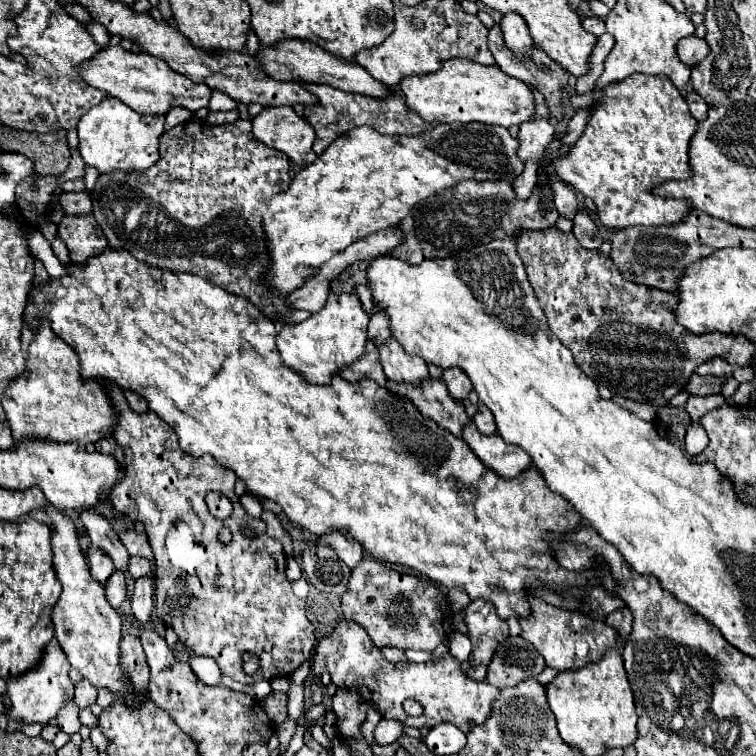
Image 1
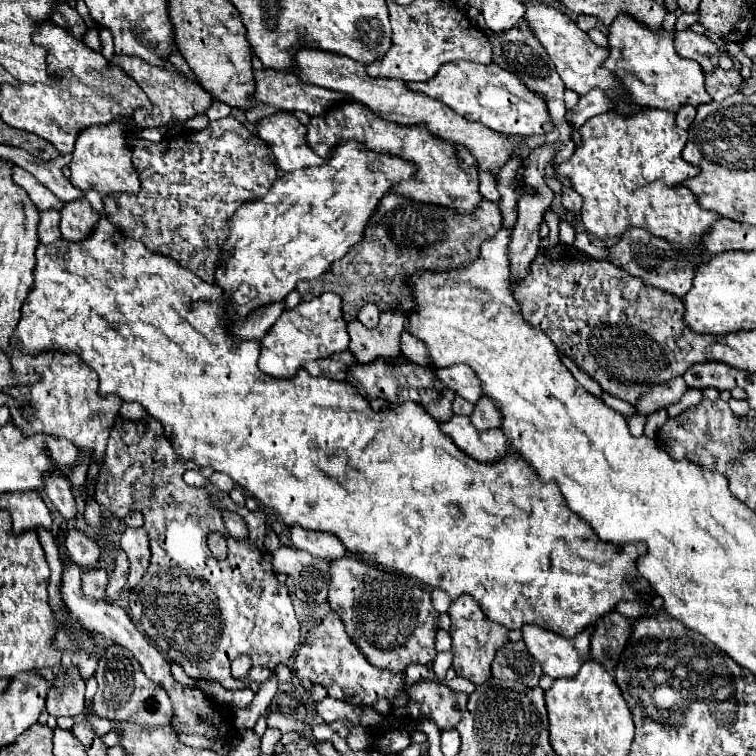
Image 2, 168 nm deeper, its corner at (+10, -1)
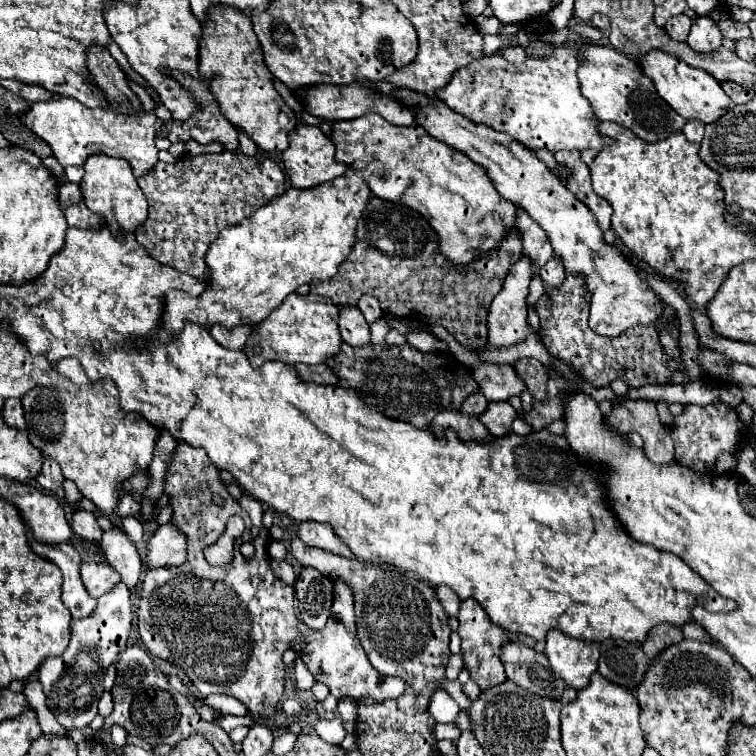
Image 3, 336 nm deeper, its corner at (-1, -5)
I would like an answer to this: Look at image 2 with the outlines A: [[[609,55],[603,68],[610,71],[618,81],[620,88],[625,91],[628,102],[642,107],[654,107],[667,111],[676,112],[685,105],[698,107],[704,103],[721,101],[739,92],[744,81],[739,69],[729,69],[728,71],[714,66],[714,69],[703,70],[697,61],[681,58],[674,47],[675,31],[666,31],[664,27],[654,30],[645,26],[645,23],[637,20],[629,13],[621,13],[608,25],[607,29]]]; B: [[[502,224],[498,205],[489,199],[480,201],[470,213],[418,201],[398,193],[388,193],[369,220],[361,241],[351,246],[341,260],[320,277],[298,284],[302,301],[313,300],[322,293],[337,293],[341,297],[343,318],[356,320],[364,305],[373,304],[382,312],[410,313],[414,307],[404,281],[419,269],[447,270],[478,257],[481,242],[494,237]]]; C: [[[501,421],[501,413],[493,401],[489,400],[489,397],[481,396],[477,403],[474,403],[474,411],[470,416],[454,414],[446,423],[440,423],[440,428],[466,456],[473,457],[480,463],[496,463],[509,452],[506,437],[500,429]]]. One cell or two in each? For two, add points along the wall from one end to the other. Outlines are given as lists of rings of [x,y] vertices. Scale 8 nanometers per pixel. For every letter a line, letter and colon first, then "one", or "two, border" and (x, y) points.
A: two, border (704, 70), (704, 89), (712, 100)
B: one
C: two, border (470, 416), (470, 423), (478, 430), (486, 431), (490, 428), (499, 428)

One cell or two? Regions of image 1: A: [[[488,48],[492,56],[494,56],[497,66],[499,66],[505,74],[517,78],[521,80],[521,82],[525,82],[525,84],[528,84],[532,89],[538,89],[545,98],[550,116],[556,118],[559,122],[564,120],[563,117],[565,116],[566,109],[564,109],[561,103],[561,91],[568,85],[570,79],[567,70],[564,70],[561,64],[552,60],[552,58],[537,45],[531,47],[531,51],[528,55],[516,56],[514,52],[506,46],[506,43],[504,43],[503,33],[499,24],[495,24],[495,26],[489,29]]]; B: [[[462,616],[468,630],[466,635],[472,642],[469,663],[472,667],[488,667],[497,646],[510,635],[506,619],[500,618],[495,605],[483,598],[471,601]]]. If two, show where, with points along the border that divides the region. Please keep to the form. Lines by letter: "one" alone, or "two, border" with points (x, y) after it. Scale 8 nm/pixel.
A: one
B: one

